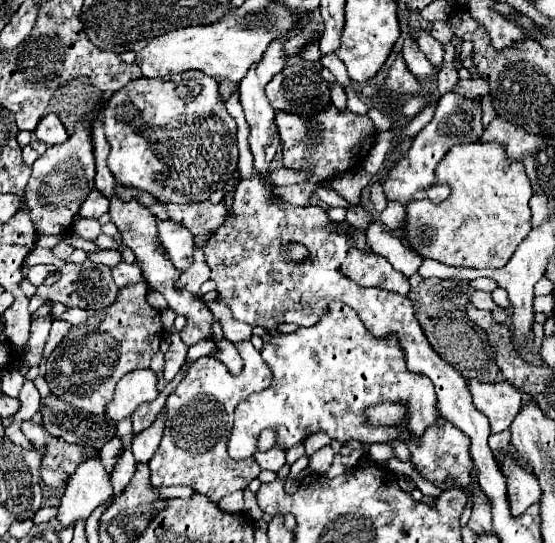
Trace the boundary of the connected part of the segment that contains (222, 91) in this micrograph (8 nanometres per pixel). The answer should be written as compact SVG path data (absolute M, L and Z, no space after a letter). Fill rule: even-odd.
M219 79L219 95L221 95L221 101L225 103L235 91L239 91L239 83L233 83L233 81L227 81L227 79Z

